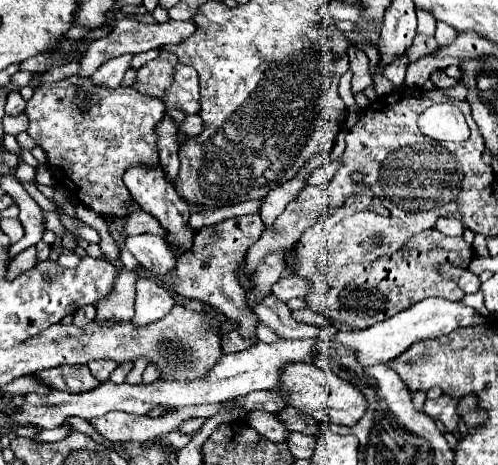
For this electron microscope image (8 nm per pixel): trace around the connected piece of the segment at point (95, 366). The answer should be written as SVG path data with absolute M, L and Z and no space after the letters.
M93 360L89 362L89 369L93 373L93 377L101 383L109 381L109 375L118 367L117 363L111 360Z

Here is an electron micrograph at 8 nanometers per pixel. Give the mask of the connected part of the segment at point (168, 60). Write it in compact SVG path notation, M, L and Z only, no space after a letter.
M159 47L159 57L153 61L147 61L145 65L141 65L141 69L137 71L137 89L141 89L141 93L149 93L151 97L157 97L157 93L153 93L153 89L145 89L145 85L157 85L157 89L161 89L161 93L165 93L173 81L173 69L177 67L179 59L175 53L169 53L167 49Z

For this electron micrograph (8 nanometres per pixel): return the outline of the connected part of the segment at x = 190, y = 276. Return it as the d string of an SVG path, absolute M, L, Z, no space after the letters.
M259 213L253 215L243 215L243 217L233 217L227 221L221 221L213 227L199 229L195 233L195 243L189 253L183 253L177 257L177 263L173 267L173 279L163 279L161 283L167 285L169 289L177 291L179 295L187 299L199 299L207 301L213 307L217 307L227 319L231 319L237 325L237 333L243 339L249 339L251 343L257 343L255 327L257 327L257 315L247 307L245 301L245 291L241 285L237 285L237 279L233 277L233 269L243 263L247 249L261 237L265 225L259 217Z

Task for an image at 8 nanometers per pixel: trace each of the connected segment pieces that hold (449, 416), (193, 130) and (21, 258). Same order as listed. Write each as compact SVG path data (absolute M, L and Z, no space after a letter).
M441 395L437 399L427 399L423 413L433 417L433 419L441 419L449 431L457 431L457 425L459 425L459 419L461 419L457 415L459 401L461 399L451 397L451 395Z
M199 115L187 117L187 119L185 119L185 131L187 131L189 137L199 135L199 133L203 131L203 121L201 121L201 117L199 117Z
M29 247L29 249L25 249L23 253L19 253L13 261L11 261L11 265L9 265L9 269L7 269L7 273L5 273L5 279L13 279L13 277L17 277L19 273L25 273L27 269L31 269L33 265L35 265L35 247Z

